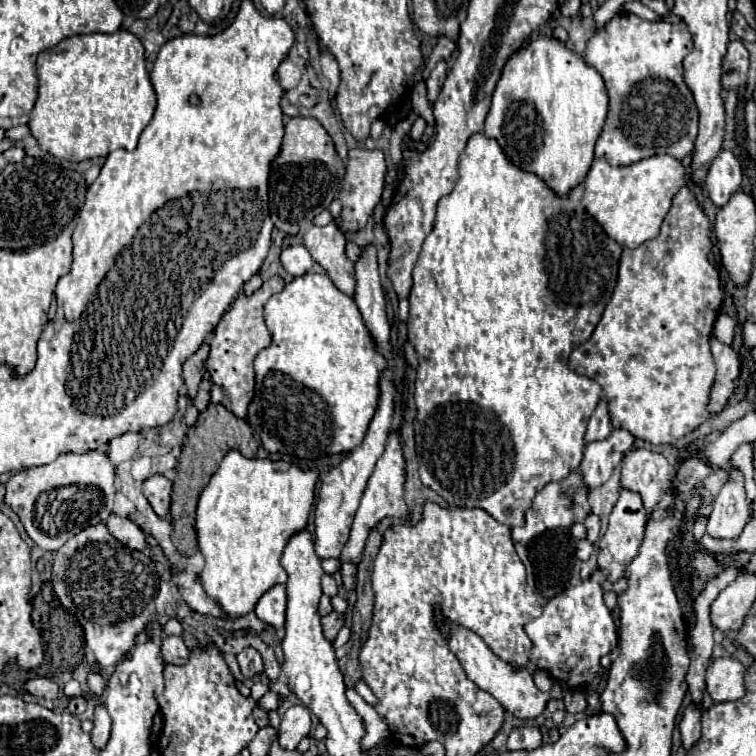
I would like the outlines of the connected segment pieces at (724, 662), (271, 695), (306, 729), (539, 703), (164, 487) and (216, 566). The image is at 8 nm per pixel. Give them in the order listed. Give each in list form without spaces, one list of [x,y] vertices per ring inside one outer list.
[[[732,657],[714,659],[706,669],[706,689],[714,701],[736,701],[746,693],[746,667]]]
[[[268,691],[264,697],[260,697],[258,699],[258,703],[256,703],[260,709],[264,709],[264,711],[272,711],[272,709],[278,709],[278,695],[274,693],[274,691]]]
[[[292,705],[278,727],[278,743],[286,751],[294,751],[300,739],[304,739],[310,733],[312,721],[310,721],[310,709],[306,705]]]
[[[442,623],[442,633],[444,633],[444,635],[450,635],[448,645],[450,645],[450,649],[454,651],[454,655],[460,659],[460,663],[462,663],[468,679],[474,681],[480,689],[488,691],[492,697],[496,697],[496,699],[504,705],[504,709],[510,711],[510,713],[512,713],[514,717],[518,717],[518,719],[536,719],[536,717],[540,717],[540,715],[544,713],[546,703],[548,703],[550,697],[553,699],[563,699],[564,694],[568,691],[568,687],[565,684],[556,682],[549,692],[550,695],[548,695],[548,693],[542,693],[542,691],[534,685],[532,675],[530,675],[524,667],[518,667],[518,669],[516,669],[514,665],[498,659],[498,657],[490,651],[490,647],[488,647],[476,633],[468,631],[468,629],[464,629],[464,627],[450,629],[450,625]]]
[[[152,475],[142,483],[142,493],[150,501],[152,509],[160,515],[166,517],[170,509],[170,493],[172,493],[172,481],[164,475]]]
[[[238,451],[226,453],[218,471],[210,477],[204,487],[198,509],[196,509],[196,535],[198,549],[204,555],[206,567],[198,575],[206,595],[218,603],[218,607],[230,617],[238,619],[250,613],[256,601],[274,585],[286,583],[286,571],[280,565],[280,555],[288,543],[288,539],[306,527],[308,513],[314,505],[314,485],[318,479],[316,469],[302,471],[296,465],[288,465],[286,461],[270,461],[270,459],[246,459]]]

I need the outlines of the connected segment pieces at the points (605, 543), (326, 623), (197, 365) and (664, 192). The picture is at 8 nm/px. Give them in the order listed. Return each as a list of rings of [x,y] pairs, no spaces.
[[[622,489],[620,499],[610,513],[608,529],[606,529],[606,533],[598,545],[598,569],[604,573],[604,577],[608,581],[616,583],[620,577],[624,577],[626,565],[638,555],[638,547],[640,547],[642,537],[644,537],[644,527],[646,527],[646,511],[644,511],[642,499],[638,497],[638,493]]]
[[[336,611],[324,615],[324,617],[322,617],[322,631],[324,631],[324,637],[326,637],[328,641],[334,641],[334,637],[336,637],[338,631],[342,629],[342,625],[344,625],[344,617],[338,615]]]
[[[204,343],[190,359],[186,359],[186,363],[184,363],[184,381],[186,381],[186,385],[188,385],[188,395],[190,397],[194,397],[196,395],[196,389],[198,389],[198,383],[200,383],[200,379],[202,379],[202,375],[204,375],[204,361],[208,359],[208,351],[210,351],[210,347]]]
[[[654,155],[628,167],[612,167],[606,159],[594,159],[584,181],[582,205],[614,241],[634,249],[658,235],[670,201],[684,183],[684,167],[672,155]]]

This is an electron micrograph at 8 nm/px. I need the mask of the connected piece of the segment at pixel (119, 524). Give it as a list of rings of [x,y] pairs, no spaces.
[[[110,515],[108,521],[106,521],[106,527],[108,527],[108,531],[110,531],[118,541],[122,541],[126,547],[136,549],[136,551],[146,551],[144,533],[142,533],[142,529],[140,529],[136,523],[132,523],[130,519],[120,517],[120,515]]]

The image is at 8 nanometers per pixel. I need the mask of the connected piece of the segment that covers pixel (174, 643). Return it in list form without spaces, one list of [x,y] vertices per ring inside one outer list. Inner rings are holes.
[[[164,637],[162,641],[162,659],[172,665],[184,665],[190,657],[190,649],[182,641],[182,637]]]

